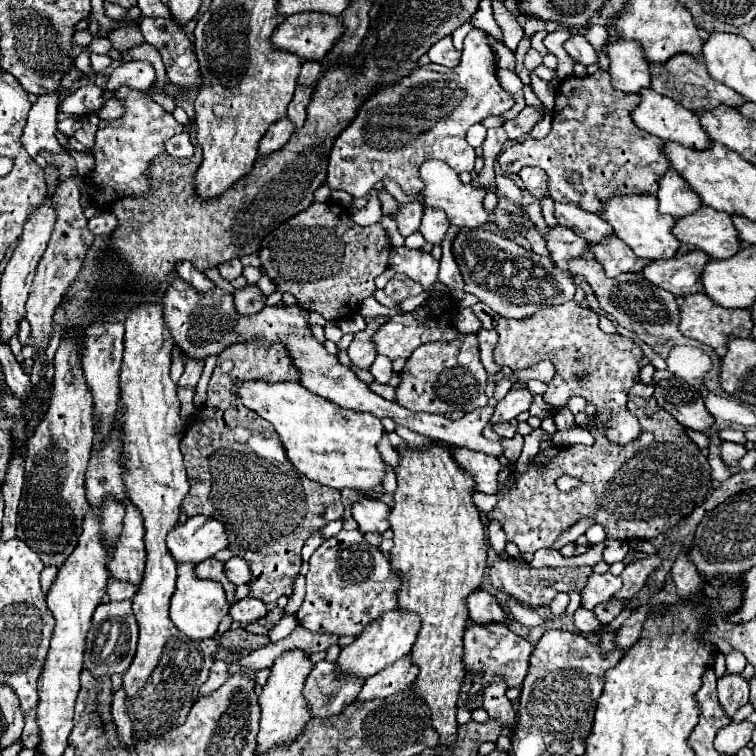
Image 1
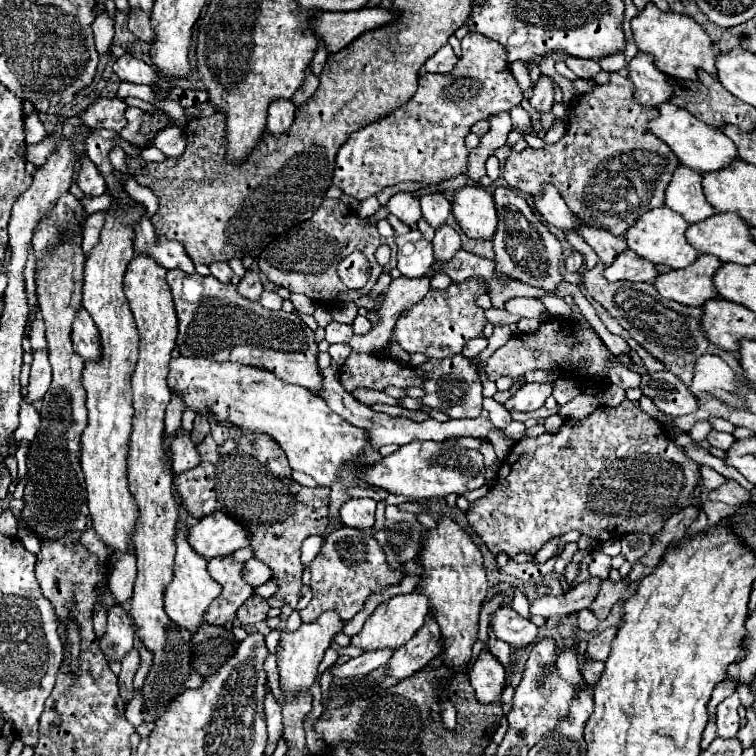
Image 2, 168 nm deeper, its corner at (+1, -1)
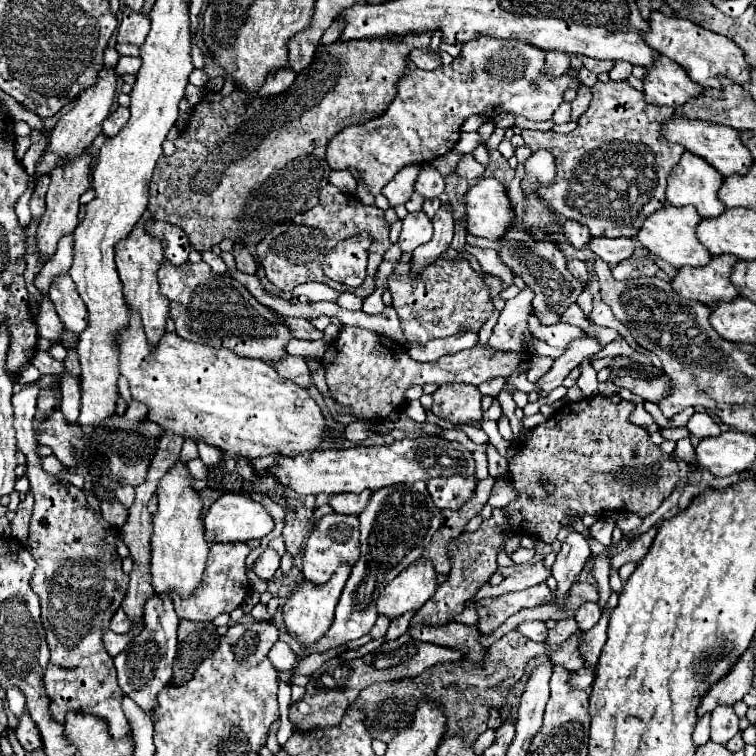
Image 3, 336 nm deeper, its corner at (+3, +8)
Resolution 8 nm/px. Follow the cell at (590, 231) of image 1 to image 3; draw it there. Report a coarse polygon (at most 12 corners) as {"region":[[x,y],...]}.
{"region":[[591,237],[587,245],[609,265],[635,251],[629,237]]}

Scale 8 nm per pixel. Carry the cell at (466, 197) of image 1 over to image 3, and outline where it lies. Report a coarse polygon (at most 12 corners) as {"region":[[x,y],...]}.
{"region":[[483,177],[465,193],[467,231],[501,239],[513,221],[505,185]]}

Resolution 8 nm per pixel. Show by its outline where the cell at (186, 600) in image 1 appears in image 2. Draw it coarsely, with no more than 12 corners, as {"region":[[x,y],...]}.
{"region":[[177,524],[165,612],[195,632],[221,586]]}

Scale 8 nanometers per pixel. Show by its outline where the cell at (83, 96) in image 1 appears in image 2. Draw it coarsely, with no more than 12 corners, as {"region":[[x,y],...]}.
{"region":[[97,98],[81,120],[89,130],[119,132],[127,104]]}

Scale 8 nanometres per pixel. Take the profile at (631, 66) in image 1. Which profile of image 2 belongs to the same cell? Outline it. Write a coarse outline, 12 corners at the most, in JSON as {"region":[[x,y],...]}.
{"region":[[639,52],[627,64],[641,106],[671,100],[669,78]]}

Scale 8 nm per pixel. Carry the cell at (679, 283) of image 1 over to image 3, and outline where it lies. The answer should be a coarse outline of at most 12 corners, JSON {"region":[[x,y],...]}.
{"region":[[735,255],[705,267],[681,267],[671,279],[677,295],[705,305],[739,295],[729,281]]}

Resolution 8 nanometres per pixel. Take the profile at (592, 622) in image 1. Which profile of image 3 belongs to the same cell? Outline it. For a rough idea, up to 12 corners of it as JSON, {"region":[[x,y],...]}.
{"region":[[583,603],[575,611],[579,629],[589,631],[601,617],[597,603]]}

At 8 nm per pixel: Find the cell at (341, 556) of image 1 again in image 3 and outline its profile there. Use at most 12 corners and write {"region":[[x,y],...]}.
{"region":[[325,515],[307,539],[303,573],[325,585],[361,557],[359,519]]}

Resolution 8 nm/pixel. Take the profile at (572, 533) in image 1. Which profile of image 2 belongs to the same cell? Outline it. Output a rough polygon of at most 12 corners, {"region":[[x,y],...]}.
{"region":[[559,538],[549,542],[533,556],[535,564],[543,564],[553,556]]}

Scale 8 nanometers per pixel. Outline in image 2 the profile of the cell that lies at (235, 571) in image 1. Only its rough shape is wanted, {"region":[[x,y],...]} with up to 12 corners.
{"region":[[251,558],[245,580],[253,588],[271,580],[271,568]]}

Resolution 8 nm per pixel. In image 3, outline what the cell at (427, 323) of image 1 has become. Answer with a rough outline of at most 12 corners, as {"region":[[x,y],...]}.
{"region":[[455,249],[389,277],[407,343],[479,333],[489,287]]}

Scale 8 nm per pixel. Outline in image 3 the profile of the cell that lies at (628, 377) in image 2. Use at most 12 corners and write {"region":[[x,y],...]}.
{"region":[[529,317],[533,339],[551,347],[567,349],[583,329],[567,323],[541,325]]}

